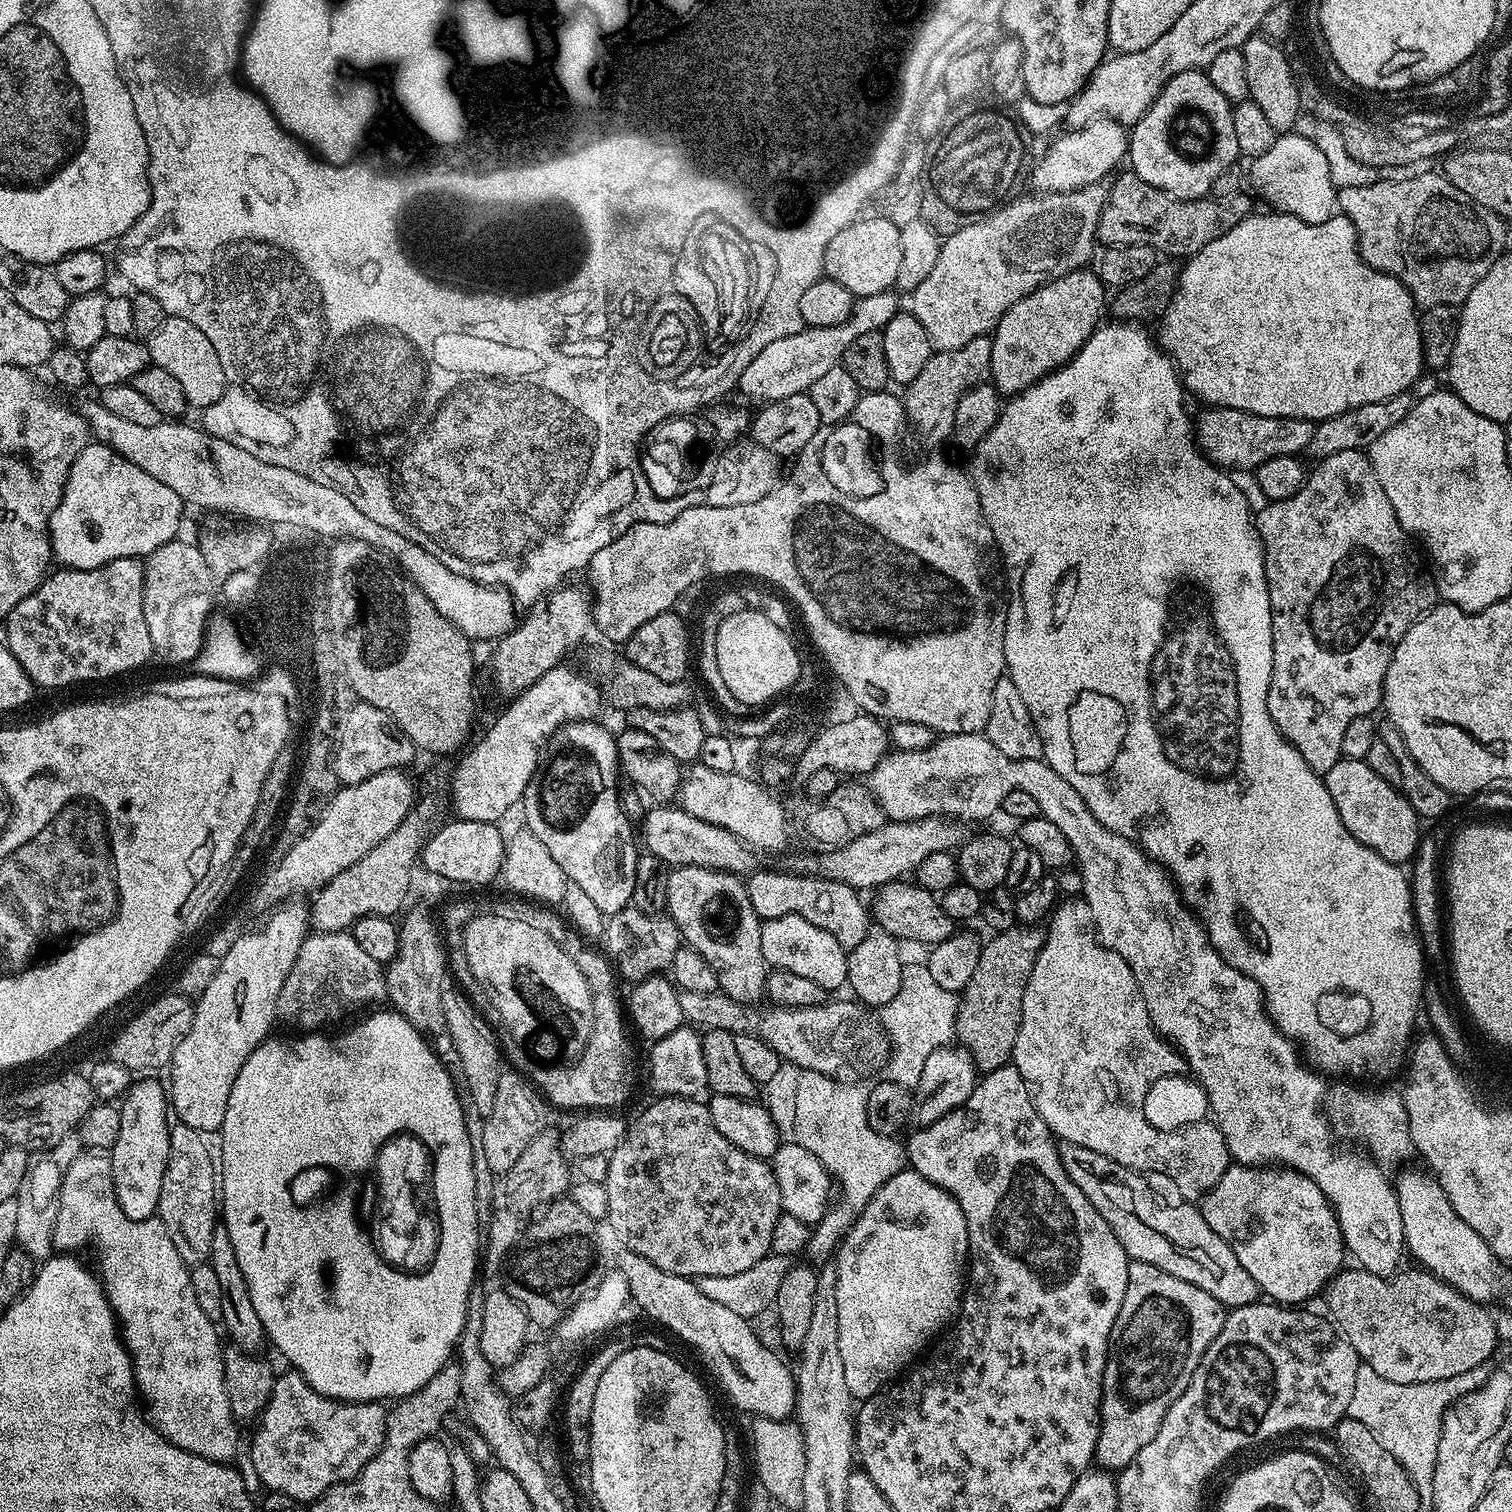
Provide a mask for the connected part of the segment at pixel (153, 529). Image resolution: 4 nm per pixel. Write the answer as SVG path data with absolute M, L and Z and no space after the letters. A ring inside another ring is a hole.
M89 442L82 454L74 458L74 466L70 466L60 504L48 523L53 557L63 567L78 570L101 568L118 558L147 558L154 550L166 546L166 542L181 535L180 519L183 518L184 511L184 500L178 498L178 494L174 494L170 486L158 482L158 478L153 478L151 474L146 474L146 470L134 466L134 462L122 458L122 454L118 454L107 444Z

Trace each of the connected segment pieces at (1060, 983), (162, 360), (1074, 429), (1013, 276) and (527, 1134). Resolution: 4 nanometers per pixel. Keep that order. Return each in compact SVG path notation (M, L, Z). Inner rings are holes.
M1083 898L1061 899L1047 921L1044 945L1034 962L1030 982L1026 982L1011 1063L1027 1082L1028 1093L1042 1122L1046 1122L1057 1141L1106 1154L1106 1158L1136 1174L1161 1172L1176 1183L1177 1190L1184 1195L1181 1197L1188 1202L1199 1201L1230 1166L1224 1135L1215 1123L1191 1124L1167 1132L1154 1130L1146 1122L1146 1090L1166 1073L1183 1073L1186 1061L1150 1022L1146 1002L1130 966L1126 966L1113 948L1100 943L1094 914L1090 914L1090 906Z
M165 315L162 326L154 330L146 338L148 358L155 367L166 370L182 386L182 394L186 394L189 409L203 410L214 406L228 389L226 374L222 370L222 361L210 343L210 338L194 326L194 322L186 322L186 318Z
M1104 322L1104 323L1101 323L1101 325L1100 325L1100 327L1099 327L1099 328L1097 328L1097 329L1096 329L1096 331L1095 331L1095 332L1093 332L1093 334L1092 334L1092 336L1091 336L1091 338L1090 338L1090 339L1088 339L1088 340L1087 340L1087 342L1085 342L1085 343L1084 343L1084 345L1083 345L1083 346L1081 346L1081 347L1080 347L1080 348L1079 348L1079 350L1077 350L1077 351L1076 351L1076 354L1075 354L1075 356L1073 356L1073 357L1072 357L1072 359L1071 359L1071 360L1067 360L1067 362L1065 362L1065 364L1064 364L1064 365L1063 365L1063 366L1061 366L1061 367L1060 367L1060 368L1056 368L1056 369L1055 369L1055 370L1054 370L1054 371L1052 371L1052 372L1051 372L1051 374L1049 374L1049 375L1048 375L1048 376L1043 376L1043 378L1041 378L1041 379L1040 379L1040 380L1039 380L1039 381L1038 381L1038 383L1036 383L1036 384L1031 384L1031 385L1030 385L1030 387L1029 387L1029 388L1027 388L1027 390L1025 390L1025 392L1022 392L1022 393L1020 393L1020 395L1018 395L1018 396L1013 396L1013 397L1011 397L1011 399L1009 399L1009 400L1008 400L1008 401L1007 401L1007 403L1005 403L1005 404L1004 404L1004 405L1003 405L1003 408L1002 408L1002 411L1001 411L1001 413L1000 413L1000 417L999 417L999 418L998 418L998 422L994 422L994 426L993 426L993 427L992 427L992 429L991 429L991 430L990 430L990 434L986 434L986 438L982 438L982 442L981 442L981 443L980 443L980 445L979 445L979 446L977 446L977 447L976 447L976 448L975 448L975 450L974 450L974 451L973 451L973 452L972 452L972 453L971 453L971 456L972 456L972 468L971 468L971 467L970 467L970 475L971 475L971 478L972 478L972 484L973 484L973 485L974 485L974 486L975 486L975 487L976 487L976 493L977 493L977 494L978 494L978 498L979 498L979 499L980 499L980 505L981 505L981 506L982 506L982 514L983 514L983 515L984 515L984 517L985 517L985 518L986 518L986 522L987 522L987 523L988 523L988 525L989 525L989 526L990 526L990 530L991 530L991 531L992 531L992 539L993 539L993 541L994 541L994 544L995 544L995 547L996 547L996 548L997 548L997 549L998 549L998 556L999 556L999 559L1000 559L1000 560L1001 560L1001 561L1002 561L1002 568L1003 568L1003 571L1004 571L1004 568L1005 568L1005 570L1006 570L1006 571L1008 571L1008 588L1007 588L1007 584L1006 584L1006 603L1007 603L1007 605L1008 605L1008 617L1007 617L1007 618L1006 618L1006 646L1005 646L1005 647L1004 647L1004 667L1005 667L1005 669L1006 669L1006 674L1007 674L1007 675L1008 675L1008 676L1009 676L1009 678L1010 678L1010 679L1011 679L1011 680L1012 680L1012 681L1013 681L1013 682L1014 682L1014 686L1018 686L1018 691L1020 691L1020 693L1021 693L1021 694L1022 694L1022 702L1026 702L1026 710L1030 710L1030 718L1031 718L1031 719L1032 719L1032 721L1033 721L1033 722L1034 722L1034 726L1035 726L1035 727L1036 727L1036 733L1038 733L1038 735L1040 735L1040 736L1041 736L1041 742L1042 742L1042 746L1043 746L1043 747L1044 747L1044 753L1043 753L1043 757L1042 757L1042 759L1044 759L1044 760L1045 760L1045 762L1046 762L1046 763L1048 763L1048 764L1049 764L1049 766L1051 766L1051 767L1052 767L1052 768L1053 768L1053 769L1054 769L1054 770L1055 770L1055 772L1057 772L1057 773L1058 773L1058 774L1062 774L1062 778L1066 778L1066 782L1070 782L1070 786L1074 786L1074 790L1078 790L1078 794L1080 794L1080 795L1081 795L1081 796L1082 796L1082 802L1086 802L1086 806L1090 806L1090 814L1094 814L1094 818L1098 818L1098 822L1102 822L1102 826L1106 826L1106 827L1107 827L1107 828L1109 828L1109 829L1110 829L1110 830L1114 830L1114 834L1118 834L1118 835L1119 835L1119 836L1121 836L1121 837L1122 837L1122 838L1126 838L1126 839L1127 839L1127 840L1131 840L1131 841L1132 841L1132 843L1133 843L1133 844L1135 844L1135 845L1136 845L1136 847L1137 847L1137 848L1143 848L1143 850L1144 850L1144 853L1145 853L1145 854L1146 854L1146 855L1148 855L1148 857L1150 857L1150 858L1151 858L1151 859L1152 859L1152 860L1155 860L1155 861L1156 861L1156 863L1158 863L1158 864L1162 864L1162 865L1164 865L1164 867L1165 867L1165 869L1166 869L1166 871L1167 871L1167 873L1168 873L1168 875L1169 875L1169 876L1171 876L1171 877L1172 877L1172 879L1173 879L1173 881L1174 881L1174 883L1175 883L1175 885L1176 885L1176 887L1177 887L1177 889L1178 889L1178 891L1179 891L1179 893L1180 893L1180 895L1181 895L1181 897L1182 897L1182 899L1183 899L1183 901L1184 901L1184 903L1185 903L1185 904L1187 904L1187 905L1188 905L1188 907L1189 907L1189 908L1191 908L1191 909L1192 909L1192 911L1193 911L1193 913L1195 913L1195 915L1196 915L1196 916L1197 916L1197 917L1199 917L1199 919L1200 919L1200 920L1201 920L1201 921L1202 921L1202 923L1203 923L1203 925L1204 925L1204 930L1205 930L1205 932L1207 932L1207 934L1208 934L1208 941L1210 941L1210 942L1211 942L1211 943L1212 943L1212 948L1213 948L1213 950L1215 950L1215 951L1216 951L1216 952L1217 952L1217 954L1219 954L1219 956L1221 956L1221 958L1222 958L1222 959L1223 959L1223 960L1225 960L1225 962L1226 962L1226 963L1227 963L1227 964L1229 964L1229 965L1230 965L1230 966L1234 966L1234 967L1235 967L1235 968L1236 968L1236 969L1238 969L1238 970L1239 970L1239 971L1240 971L1240 972L1241 972L1241 973L1242 973L1242 974L1246 974L1246 975L1247 975L1247 976L1249 976L1249 978L1250 978L1250 979L1251 979L1251 980L1253 980L1253 982L1254 982L1254 983L1256 983L1256 985L1258 985L1258 987L1259 987L1259 988L1260 988L1260 991L1261 991L1261 992L1263 992L1263 993L1264 993L1264 1006L1265 1006L1265 1008L1267 1008L1267 1009L1268 1009L1268 1014L1269 1014L1269 1016L1271 1016L1271 1018L1272 1018L1272 1020L1273 1020L1273 1021L1274 1021L1274 1023L1275 1023L1275 1024L1276 1024L1276 1026L1277 1026L1277 1028L1279 1028L1279 1029L1280 1029L1280 1031L1281 1031L1281 1032L1283 1032L1283 1033L1284 1033L1284 1035L1285 1035L1285 1036L1287 1036L1287 1037L1288 1037L1288 1039L1289 1039L1289 1040L1291 1040L1291 1041L1293 1041L1293 1042L1295 1042L1295 1043L1296 1043L1296 1044L1297 1044L1297 1045L1299 1045L1299 1047L1300 1047L1300 1048L1301 1048L1301 1049L1302 1049L1302 1052L1303 1052L1303 1055L1304 1055L1304 1056L1305 1056L1305 1057L1306 1057L1306 1060L1307 1060L1307 1063L1308 1063L1308 1064L1309 1064L1309 1065L1311 1065L1311 1067L1312 1067L1312 1068L1313 1068L1313 1069L1316 1069L1316 1070L1319 1070L1319 1071L1320 1071L1320 1072L1321 1072L1321 1073L1324 1073L1324 1074L1327 1074L1327 1075L1328 1075L1328 1076L1329 1076L1329 1077L1331 1077L1331 1076L1330 1076L1330 1075L1332 1075L1332 1076L1336 1076L1336 1077L1332 1077L1332 1078L1356 1078L1356 1077L1352 1077L1352 1076L1369 1076L1369 1078L1370 1078L1370 1079L1372 1079L1372 1080L1369 1080L1369 1081L1372 1081L1372 1082L1384 1082L1384 1081L1387 1081L1387 1080L1384 1080L1384 1079L1386 1079L1386 1078L1387 1078L1387 1076L1392 1076L1392 1075L1394 1075L1394 1074L1395 1074L1395 1072L1396 1072L1396 1071L1398 1071L1398 1072L1397 1072L1397 1073L1399 1073L1399 1072L1400 1072L1400 1071L1401 1071L1401 1068L1402 1068L1402 1065L1403 1065L1403 1064L1404 1064L1404 1063L1405 1063L1405 1060L1406 1060L1406 1053L1407 1053L1407 1052L1408 1052L1408 1051L1409 1051L1409 1048L1410 1048L1410 1039L1409 1039L1409 1040L1408 1040L1408 1035L1410 1035L1410 1034L1411 1034L1411 1032L1412 1032L1412 1027L1414 1027L1414 1026L1415 1026L1415 1024L1416 1024L1416 1015L1418 1015L1418 1016L1420 1016L1420 1015L1421 1015L1421 1012L1422 1012L1422 1001L1423 1001L1423 999L1424 999L1424 991L1425 991L1425 987L1426 987L1426 980L1424 980L1424 965L1426 965L1426 959L1425 959L1425 957L1424 957L1424 950L1423 950L1423 949L1422 949L1422 947L1421 947L1421 940L1420 940L1420 937L1419 937L1419 935L1418 935L1418 933L1417 933L1417 927L1416 927L1416 925L1415 925L1415 923L1414 923L1414 917L1413 917L1413 908L1412 908L1412 892L1411 892L1411 886L1410 886L1410 880L1409 880L1409 877L1408 877L1408 876L1407 876L1407 875L1406 875L1406 872L1405 872L1405 869L1404 869L1404 868L1403 868L1403 867L1401 867L1401 865L1399 865L1399 864L1391 864L1391 863L1390 863L1390 862L1386 862L1386 858L1382 858L1382 854L1374 854L1374 850L1370 850L1370 846L1362 846L1362 842L1358 842L1358 838L1354 838L1354 837L1353 837L1353 836L1352 836L1352 835L1351 835L1351 834L1350 834L1350 830L1346 830L1346 826L1342 826L1342 818L1341 818L1341 817L1340 817L1340 815L1339 815L1339 814L1338 814L1338 806L1334 806L1334 798L1330 798L1330 790L1326 790L1326 786L1325 786L1325 785L1324 785L1324 777L1323 777L1323 775L1321 775L1321 773L1318 773L1318 772L1315 772L1315 771L1314 771L1314 770L1310 770L1310 766L1306 766L1306 758L1302 758L1302 754L1298 754L1298 750L1294 750L1294 746L1293 746L1293 745L1292 745L1292 743L1290 743L1290 741L1289 741L1289 740L1288 740L1288 739L1287 739L1287 738L1285 738L1285 737L1284 737L1284 735L1283 735L1283 734L1281 734L1281 732L1280 732L1280 731L1279 731L1279 730L1278 730L1278 726L1274 726L1274 718L1270 718L1270 710L1269 710L1269 709L1268 709L1268 691L1269 691L1269 690L1270 690L1270 678L1271 678L1271 677L1272 677L1272 667L1273 667L1273 666L1274 666L1274 642L1273 642L1273 641L1272 641L1272 611L1271 611L1271 610L1270 610L1270 596L1269 596L1269 594L1268 594L1268 587L1267 587L1267 586L1266 586L1266 574L1265 574L1265 573L1264 573L1264 544L1263 544L1263 542L1261 542L1261 540L1260 540L1260 536L1259 536L1259 535L1258 535L1258 533L1256 533L1256 525L1255 525L1255 523L1254 523L1254 508L1251 508L1251 506L1250 506L1250 505L1248 505L1248 500L1247 500L1247 498L1246 498L1246 497L1244 497L1244 492L1243 492L1243 490L1242 490L1242 489L1240 489L1240 488L1239 488L1239 486L1238 486L1238 485L1236 485L1236 484L1235 484L1235 482L1234 482L1234 481L1232 481L1232 480L1231 480L1231 478L1230 478L1230 477L1228 477L1228 476L1231 476L1231 475L1229 475L1229 473L1228 473L1228 472L1227 472L1227 471L1225 471L1225 469L1223 469L1223 468L1221 468L1221 467L1219 467L1219 466L1217 466L1217 465L1215 465L1215 464L1213 464L1213 463L1212 463L1212 461L1211 461L1211 460L1209 460L1209 459L1208 459L1208 457L1207 457L1207 456L1205 456L1205 455L1204 455L1204 453L1203 453L1203 452L1201 452L1201 451L1200 451L1200 449L1199 449L1199 447L1198 447L1198 444L1197 444L1197 439L1196 439L1196 434L1195 434L1195 431L1194 431L1194 420L1193 420L1193 417L1192 417L1192 416L1191 416L1191 415L1190 415L1190 416L1189 416L1189 417L1188 417L1188 412L1187 412L1187 410L1186 410L1186 409L1184 409L1184 396L1185 396L1185 397L1186 397L1186 389L1185 389L1185 387L1184 387L1184 385L1183 385L1183 383L1182 383L1182 381L1181 381L1181 379L1180 379L1180 373L1179 373L1179 371L1178 371L1178 369L1177 369L1177 367L1176 367L1176 365L1175 365L1175 363L1174 363L1174 361L1173 361L1173 359L1172 359L1172 357L1171 357L1171 356L1169 356L1169 355L1168 355L1168 353L1167 353L1167 352L1165 352L1165 351L1164 351L1164 349L1163 349L1163 348L1161 348L1161 347L1160 347L1160 345L1159 345L1159 343L1157 343L1157 341L1156 341L1156 340L1155 340L1155 339L1153 339L1153 337L1152 337L1152 340L1151 340L1151 338L1150 338L1150 337L1148 337L1148 332L1147 332L1147 330L1146 330L1146 329L1144 329L1144 328L1140 328L1140 327L1144 327L1144 326L1141 326L1141 325L1140 325L1140 324L1139 324L1139 323L1136 323L1136 322L1111 322L1111 323L1112 323L1112 324L1108 324L1108 322ZM1240 911L1244 911L1244 912L1245 912L1245 914L1246 914L1246 915L1248 915L1248 916L1249 916L1249 918L1250 918L1250 919L1252 919L1252 920L1253 920L1253 922L1254 922L1254 923L1256 923L1256 924L1257 924L1257 926L1258 926L1258 927L1260 927L1260 928L1261 928L1261 930L1262 930L1262 931L1264 931L1264 940L1265 940L1265 942L1266 942L1266 943L1268 943L1268 949L1266 949L1266 950L1265 950L1265 952L1259 952L1259 950L1258 950L1258 949L1256 949L1256 948L1248 948L1248 940L1247 940L1247 938L1246 938L1246 937L1244 937L1244 932L1243 932L1243 930L1242 930L1242 929L1240 929L1240 920L1239 920L1239 916L1240 916Z
M1099 183L1078 190L1070 190L1069 192L1045 192L1031 195L1024 196L1021 200L1014 201L1013 204L1005 203L1003 206L997 207L991 214L984 214L971 222L964 222L968 224L962 225L953 236L945 235L943 237L940 253L938 254L938 263L934 265L934 270L930 270L930 278L926 278L926 282L919 284L910 294L910 300L912 300L910 311L912 315L918 318L918 322L922 322L926 334L932 339L933 349L941 352L958 350L958 346L966 346L966 342L970 342L974 338L989 335L1002 318L1002 314L1006 314L1006 310L1010 310L1010 306L1014 306L1014 302L1018 302L1026 294L1038 290L1042 285L1048 284L1052 280L1062 278L1071 272L1077 272L1089 263L1087 260L1091 258L1092 251L1098 248L1096 230L1098 228L1098 218L1102 214L1104 203L1108 200L1108 188L1103 183Z
M516 1070L501 1071L498 1078L498 1094L494 1094L494 1106L490 1114L484 1117L484 1129L482 1130L482 1146L486 1153L486 1163L490 1165L490 1170L494 1174L501 1174L510 1170L514 1162L521 1158L526 1151L526 1146L530 1145L531 1140L546 1127L544 1121L544 1108L546 1101L540 1095L535 1084L527 1075L521 1074Z

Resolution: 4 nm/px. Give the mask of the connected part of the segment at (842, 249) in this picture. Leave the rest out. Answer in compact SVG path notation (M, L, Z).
M873 214L858 218L850 226L838 230L824 251L824 272L827 279L842 282L853 297L869 296L889 291L898 278L898 265L902 262L901 227Z

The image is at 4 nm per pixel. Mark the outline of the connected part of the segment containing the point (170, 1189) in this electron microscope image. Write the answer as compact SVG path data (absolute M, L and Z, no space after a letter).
M179 1122L170 1128L170 1154L166 1162L166 1174L162 1174L162 1194L156 1207L160 1220L166 1226L178 1254L190 1266L203 1264L210 1254L210 1242L214 1242L214 1230L218 1226L218 1164L214 1152L208 1149L205 1133Z

